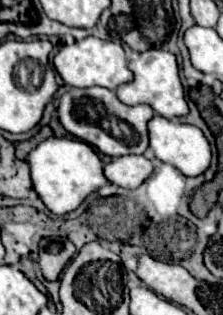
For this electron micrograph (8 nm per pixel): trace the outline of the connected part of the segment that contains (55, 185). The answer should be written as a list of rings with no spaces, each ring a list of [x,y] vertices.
[[[47,138],[35,150],[29,152],[27,162],[31,166],[33,188],[43,204],[59,216],[73,212],[89,194],[107,184],[103,174],[103,162],[97,152],[83,140],[77,138]]]

